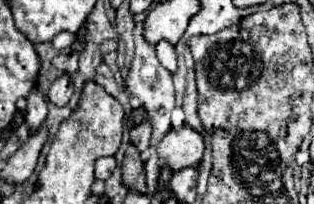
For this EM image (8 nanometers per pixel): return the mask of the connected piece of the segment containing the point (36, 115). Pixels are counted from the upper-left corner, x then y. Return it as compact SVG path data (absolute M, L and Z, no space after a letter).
M33 90L27 98L27 110L25 110L25 122L29 126L29 132L37 132L41 124L47 118L47 102L43 100L43 94L39 90Z

